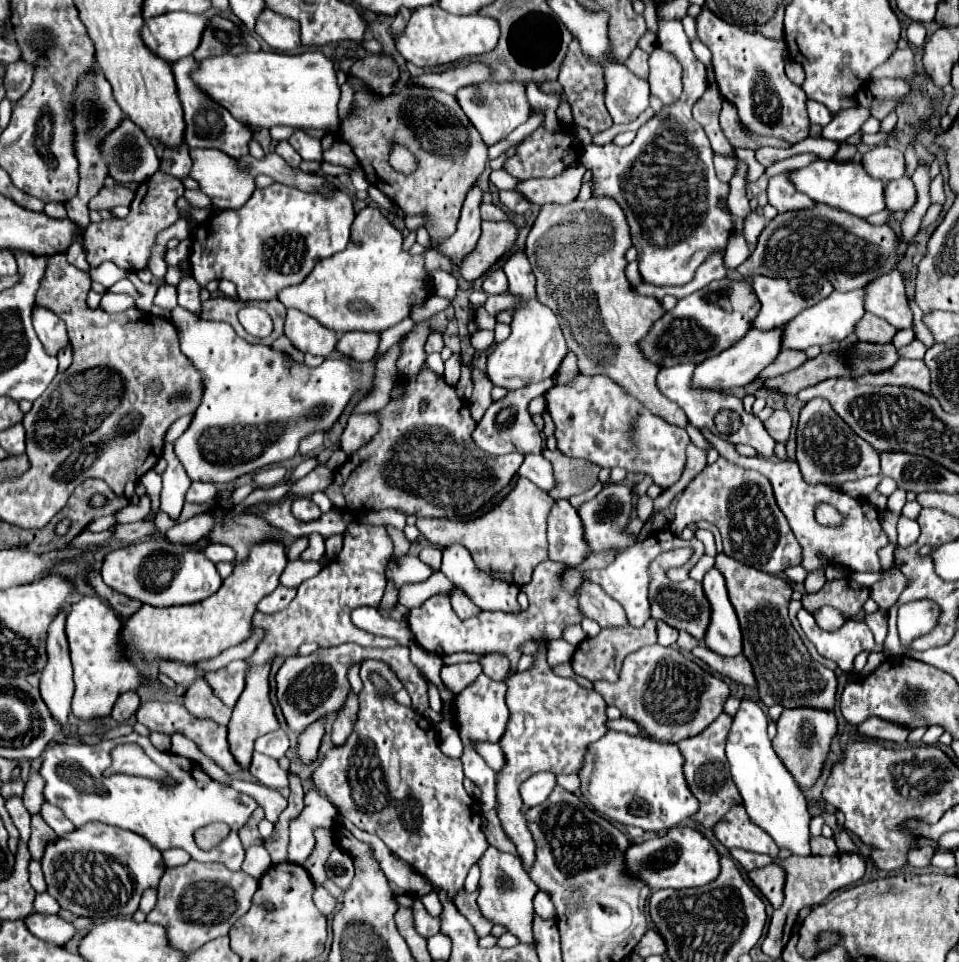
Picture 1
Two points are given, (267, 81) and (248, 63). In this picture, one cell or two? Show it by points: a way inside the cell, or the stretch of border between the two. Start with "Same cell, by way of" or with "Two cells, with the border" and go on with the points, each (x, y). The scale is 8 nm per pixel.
Same cell, by way of (256, 73)

